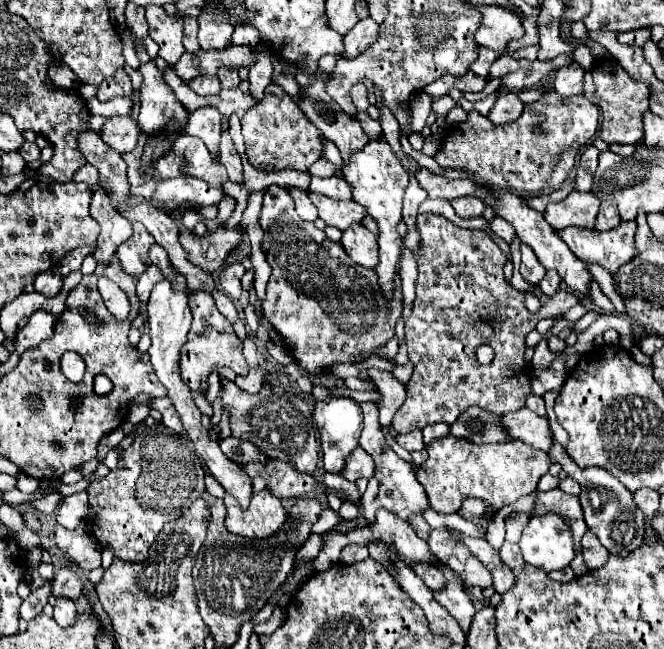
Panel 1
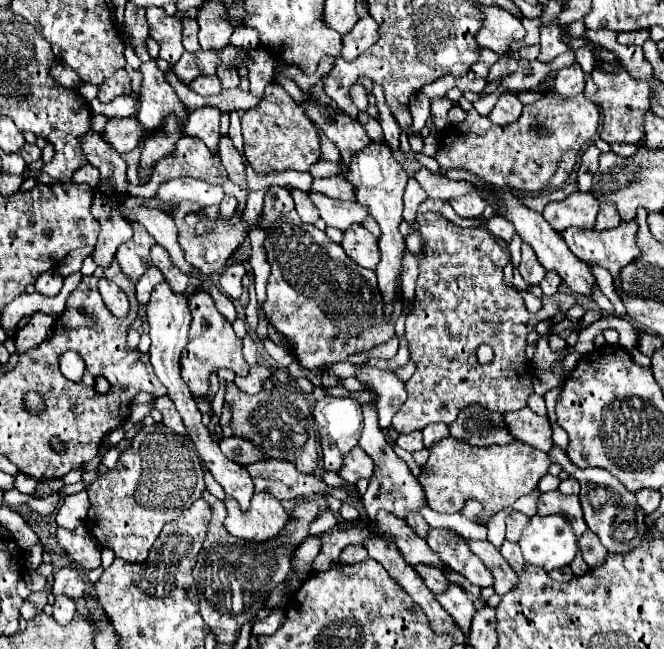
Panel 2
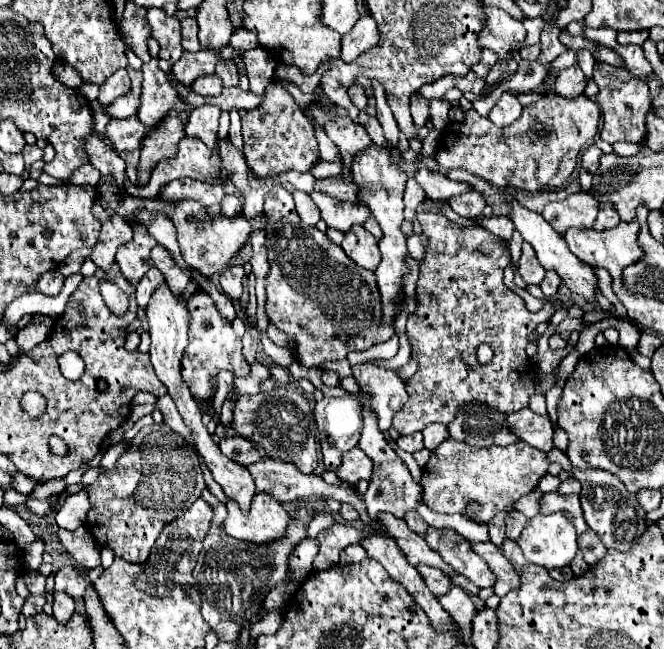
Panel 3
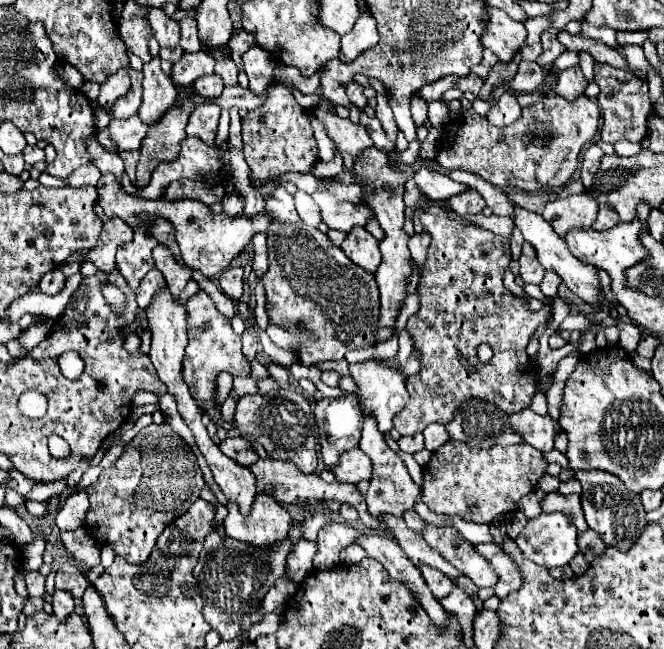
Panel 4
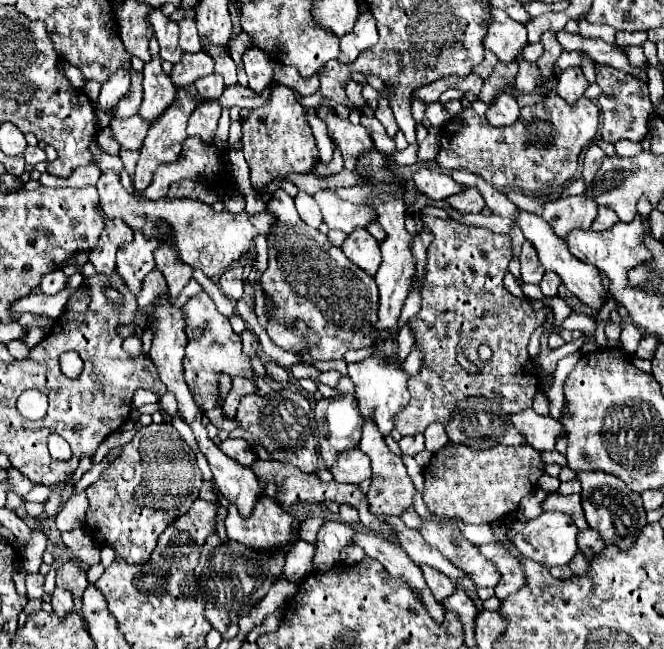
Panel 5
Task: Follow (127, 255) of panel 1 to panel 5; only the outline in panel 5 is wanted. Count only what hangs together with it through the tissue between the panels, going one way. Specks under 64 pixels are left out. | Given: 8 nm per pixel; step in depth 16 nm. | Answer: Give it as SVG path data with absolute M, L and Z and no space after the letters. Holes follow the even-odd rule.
M136 232L134 242L118 248L118 256L116 256L118 268L116 270L134 296L140 294L146 274L156 268L154 250L158 246L160 246L158 240L144 240L144 236L140 236L140 232Z

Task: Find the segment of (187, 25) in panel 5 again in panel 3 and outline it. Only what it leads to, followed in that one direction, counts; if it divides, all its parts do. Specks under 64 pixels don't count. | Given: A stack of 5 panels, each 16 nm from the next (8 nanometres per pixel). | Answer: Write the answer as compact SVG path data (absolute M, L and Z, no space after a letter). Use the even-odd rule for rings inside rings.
M184 18L180 20L180 26L182 26L182 48L186 52L198 52L202 50L200 42L198 42L198 24L194 18Z

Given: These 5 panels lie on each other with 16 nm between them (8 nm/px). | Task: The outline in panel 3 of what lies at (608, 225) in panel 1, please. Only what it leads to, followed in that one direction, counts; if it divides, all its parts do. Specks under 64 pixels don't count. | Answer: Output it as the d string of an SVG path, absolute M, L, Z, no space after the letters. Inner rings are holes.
M600 204L600 212L598 212L598 218L592 228L608 230L608 228L614 228L618 222L620 222L620 218L618 218L618 212L612 208L612 204Z

